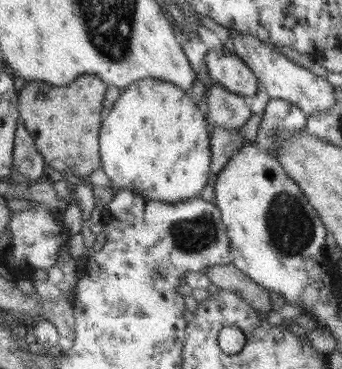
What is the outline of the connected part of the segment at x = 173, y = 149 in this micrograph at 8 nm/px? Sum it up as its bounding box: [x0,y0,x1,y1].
[99,78,210,204]

